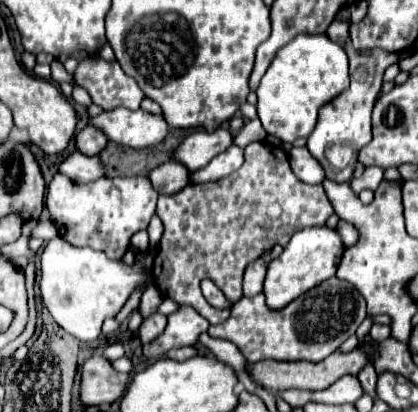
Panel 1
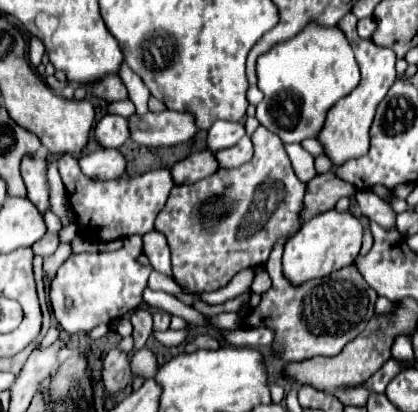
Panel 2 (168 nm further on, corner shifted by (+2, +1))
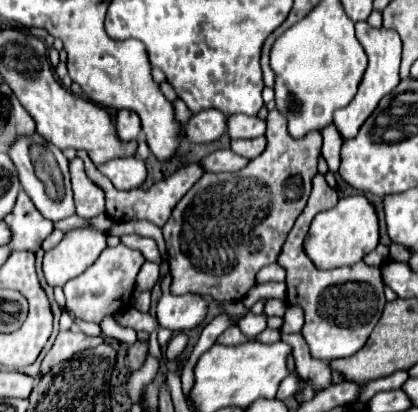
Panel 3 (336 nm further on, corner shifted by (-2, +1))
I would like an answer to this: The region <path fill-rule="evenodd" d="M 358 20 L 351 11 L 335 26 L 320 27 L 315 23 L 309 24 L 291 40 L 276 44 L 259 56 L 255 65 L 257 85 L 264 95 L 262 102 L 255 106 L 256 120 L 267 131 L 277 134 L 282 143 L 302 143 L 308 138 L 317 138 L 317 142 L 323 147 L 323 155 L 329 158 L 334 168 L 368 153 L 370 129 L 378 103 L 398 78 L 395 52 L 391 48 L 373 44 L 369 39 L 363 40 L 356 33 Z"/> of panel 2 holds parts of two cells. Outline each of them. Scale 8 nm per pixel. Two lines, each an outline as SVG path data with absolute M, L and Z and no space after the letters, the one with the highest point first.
M348 12L337 22L344 37L349 40L361 73L360 83L346 96L335 102L328 110L322 129L317 135L317 142L323 147L323 155L329 158L333 167L342 166L345 161L360 157L370 148L370 129L373 124L378 103L386 96L398 78L395 69L395 52L391 48L373 44L371 40L363 40L356 33L356 23L359 19L354 13Z
M312 23L304 31L298 32L291 40L276 44L268 52L259 56L256 65L258 88L264 98L256 107L256 120L267 128L267 131L277 134L282 143L299 142L308 138L317 138L322 129L328 110L335 102L352 92L360 83L361 73L349 40L337 25L320 27Z

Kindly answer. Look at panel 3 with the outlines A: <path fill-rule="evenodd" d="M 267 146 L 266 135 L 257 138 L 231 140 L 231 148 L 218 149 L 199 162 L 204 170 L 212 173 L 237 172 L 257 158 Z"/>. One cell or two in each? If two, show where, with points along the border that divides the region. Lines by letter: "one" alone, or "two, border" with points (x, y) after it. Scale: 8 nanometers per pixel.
A: two, border (230, 149), (240, 155), (247, 156), (251, 160)

